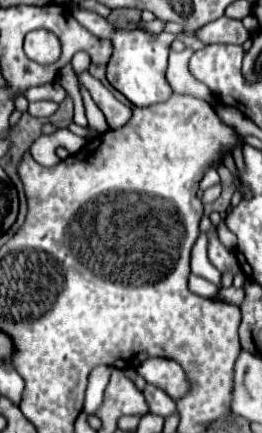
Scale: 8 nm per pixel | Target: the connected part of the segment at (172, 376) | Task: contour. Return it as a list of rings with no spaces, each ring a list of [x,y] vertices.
[[[148,358],[136,368],[146,382],[166,390],[174,400],[178,400],[190,388],[182,366],[170,358]]]

